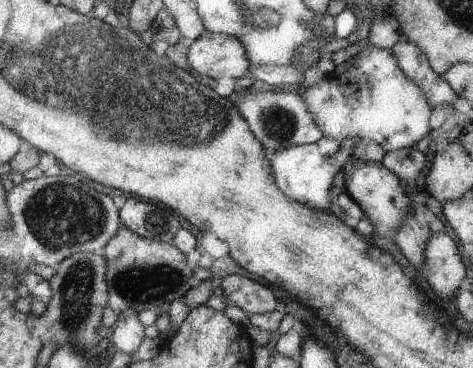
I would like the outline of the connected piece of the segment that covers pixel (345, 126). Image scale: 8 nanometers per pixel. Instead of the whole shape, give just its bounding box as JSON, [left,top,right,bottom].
[301,43,432,152]

